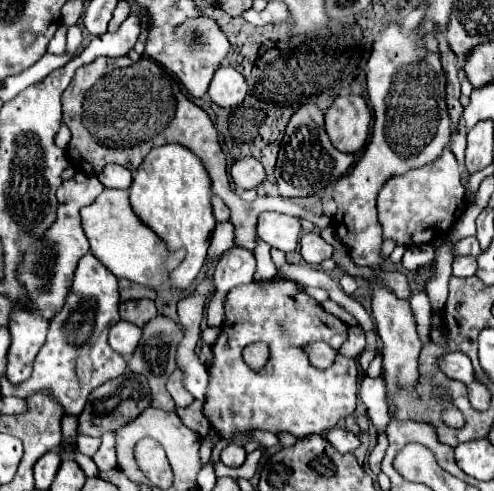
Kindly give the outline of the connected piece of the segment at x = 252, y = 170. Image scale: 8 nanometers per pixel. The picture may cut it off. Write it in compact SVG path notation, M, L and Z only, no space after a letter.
M243 157L233 163L231 167L231 179L241 189L255 189L265 179L263 165L253 157Z

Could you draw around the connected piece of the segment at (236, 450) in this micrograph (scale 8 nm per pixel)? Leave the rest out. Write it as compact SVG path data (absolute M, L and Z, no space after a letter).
M229 445L221 453L221 463L227 467L239 467L245 461L245 449L237 445Z

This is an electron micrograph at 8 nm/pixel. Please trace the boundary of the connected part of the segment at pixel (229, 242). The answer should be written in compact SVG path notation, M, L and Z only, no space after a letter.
M223 221L223 223L217 223L215 225L215 231L211 235L211 245L209 245L209 265L211 267L223 253L227 253L231 247L235 245L235 227L229 223L229 221Z

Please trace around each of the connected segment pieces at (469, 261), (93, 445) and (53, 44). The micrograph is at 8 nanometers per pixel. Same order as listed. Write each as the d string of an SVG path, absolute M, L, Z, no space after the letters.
M455 257L453 259L455 277L471 277L473 273L475 273L475 257Z
M79 435L79 451L81 451L83 455L87 455L87 457L91 457L91 455L97 451L99 443L101 443L101 439L87 437L87 435Z
M63 24L59 25L57 33L55 33L47 46L48 53L53 53L53 55L61 55L61 53L65 53L67 29L67 26Z

